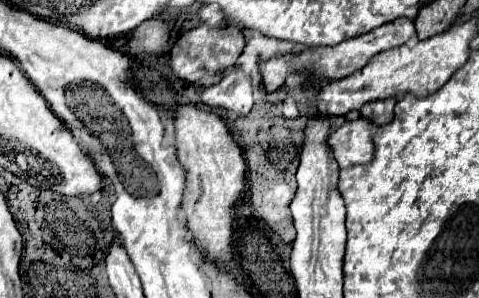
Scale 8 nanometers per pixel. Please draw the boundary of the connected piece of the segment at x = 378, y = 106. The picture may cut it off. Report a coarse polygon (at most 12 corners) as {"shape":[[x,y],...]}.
{"shape":[[395,99],[369,101],[361,107],[361,117],[375,125],[393,121]]}

